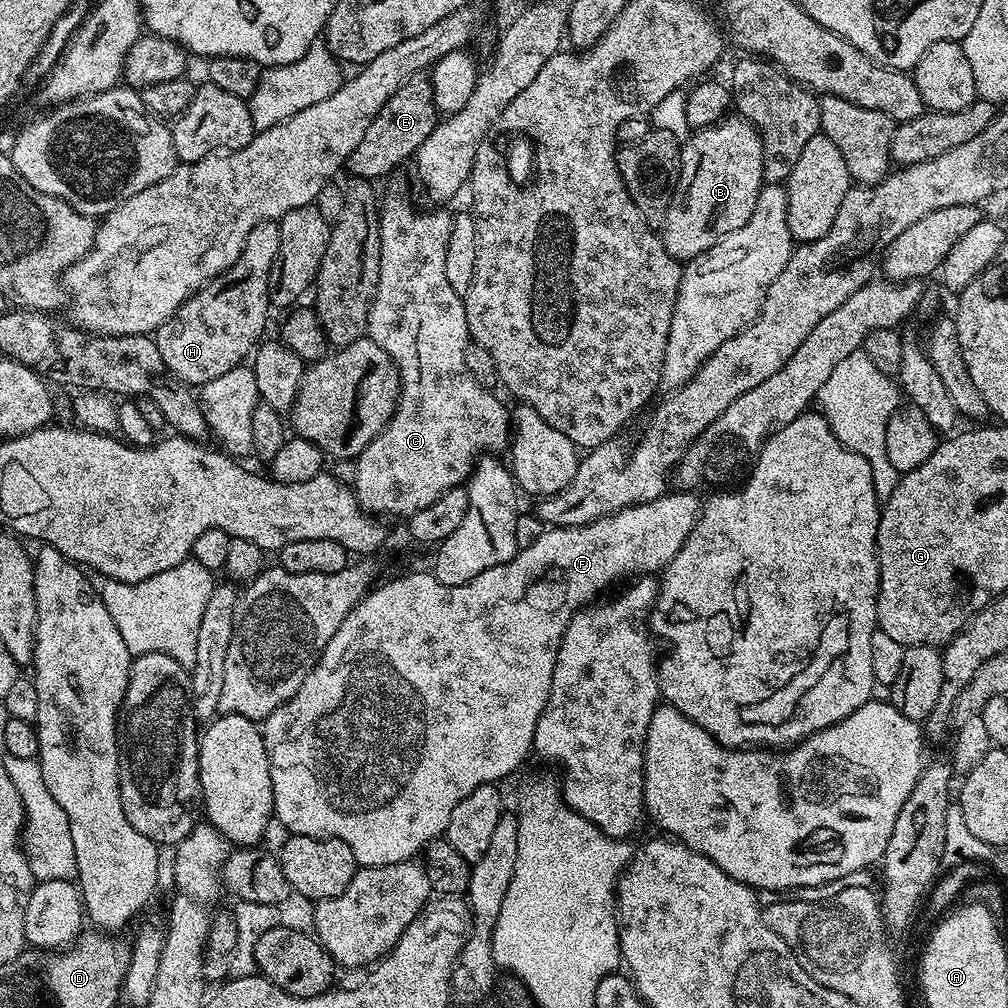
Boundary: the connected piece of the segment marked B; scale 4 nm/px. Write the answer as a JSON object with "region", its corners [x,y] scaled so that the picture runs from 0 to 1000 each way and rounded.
{"region":[[[726,113],[705,123],[703,127],[688,130],[678,140],[675,148],[675,165],[669,179],[669,189],[661,202],[657,225],[653,233],[661,248],[668,256],[676,260],[688,258],[692,252],[704,248],[720,232],[728,232],[728,228],[736,228],[740,220],[744,220],[744,212],[748,212],[752,192],[758,186],[758,145],[754,130],[743,119]]]}

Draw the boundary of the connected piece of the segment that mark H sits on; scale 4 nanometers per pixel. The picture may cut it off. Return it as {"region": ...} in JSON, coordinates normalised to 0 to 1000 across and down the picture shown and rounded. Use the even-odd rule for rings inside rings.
{"region":[[[275,219],[256,220],[256,224],[248,228],[240,244],[240,252],[236,252],[233,260],[220,273],[212,275],[207,282],[201,282],[160,325],[155,326],[153,336],[157,343],[157,351],[161,351],[163,362],[181,380],[200,383],[217,372],[224,371],[224,367],[239,364],[247,356],[251,346],[259,340],[258,332],[266,321],[266,310],[268,311],[266,277],[272,264],[272,256],[276,256],[279,237],[280,228]]]}

